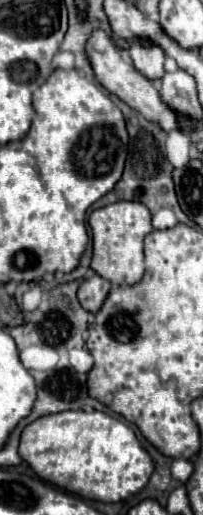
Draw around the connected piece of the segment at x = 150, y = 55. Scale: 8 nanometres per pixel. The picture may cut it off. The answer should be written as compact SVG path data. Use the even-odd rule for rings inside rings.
M133 39L129 45L129 53L131 53L135 69L143 73L145 77L159 79L165 73L163 69L165 53L159 45L145 45L141 39Z

